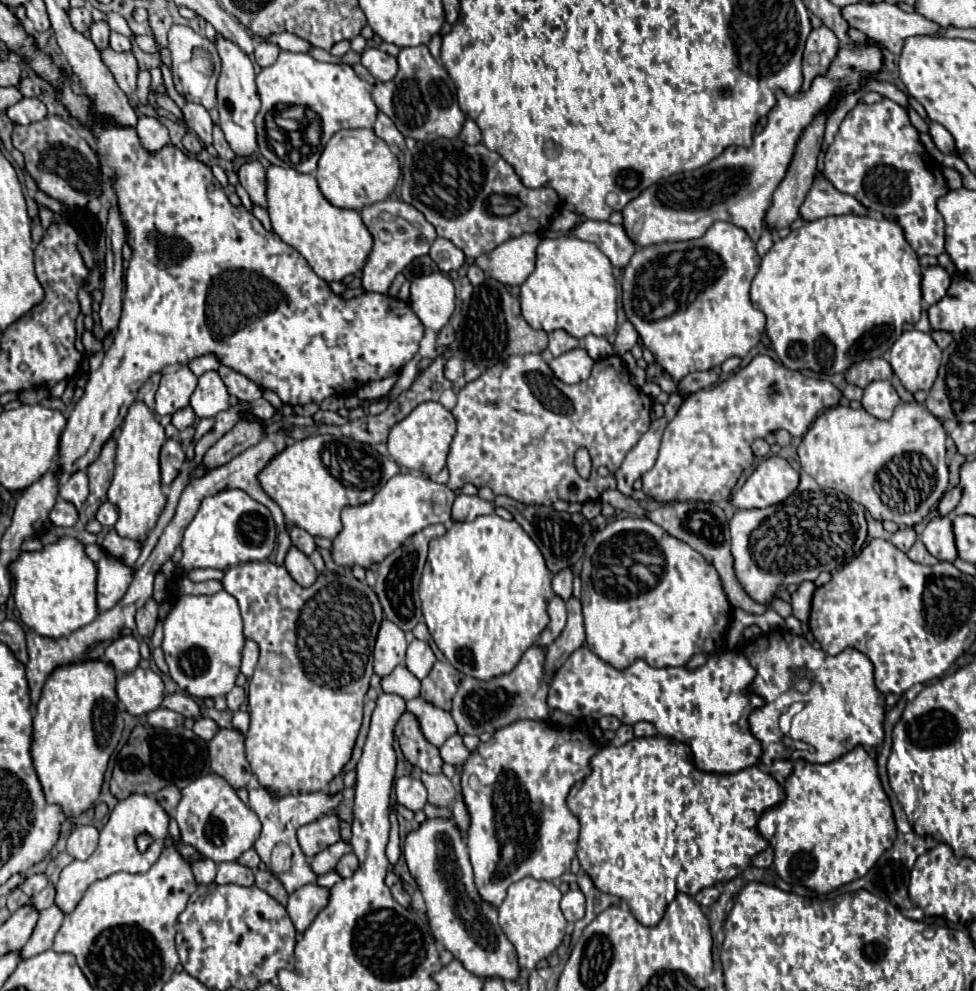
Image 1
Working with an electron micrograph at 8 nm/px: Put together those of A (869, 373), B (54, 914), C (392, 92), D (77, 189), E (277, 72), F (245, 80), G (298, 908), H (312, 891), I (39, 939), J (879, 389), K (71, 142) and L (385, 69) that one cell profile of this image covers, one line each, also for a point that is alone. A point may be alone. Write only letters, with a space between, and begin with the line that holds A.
A
B I
C
D K
E
F
G H
J
L

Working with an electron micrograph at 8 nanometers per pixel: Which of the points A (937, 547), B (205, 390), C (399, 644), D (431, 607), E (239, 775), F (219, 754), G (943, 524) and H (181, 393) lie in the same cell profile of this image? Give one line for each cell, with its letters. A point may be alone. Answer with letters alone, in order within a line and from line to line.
A G
B
C
D
E F
H

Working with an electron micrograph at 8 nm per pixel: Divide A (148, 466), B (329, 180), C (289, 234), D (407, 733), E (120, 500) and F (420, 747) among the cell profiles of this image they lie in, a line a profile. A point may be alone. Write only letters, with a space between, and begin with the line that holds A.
A E
B
C
D F

